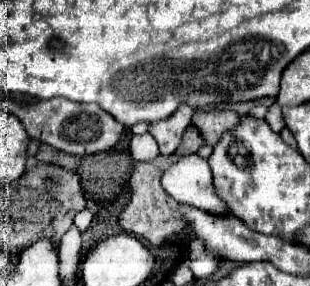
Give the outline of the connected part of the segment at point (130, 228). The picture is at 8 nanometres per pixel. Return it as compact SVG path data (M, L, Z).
M188 127L188 131L184 133L184 139L180 143L180 147L172 153L172 155L158 155L156 159L152 161L138 161L134 165L134 171L128 179L128 189L130 189L130 201L128 205L122 209L120 217L118 217L118 225L126 231L126 233L132 233L132 235L138 235L138 237L144 237L148 239L152 245L162 245L170 235L176 235L180 233L186 223L182 221L180 213L178 213L178 201L172 199L166 191L162 191L162 185L160 185L160 177L162 173L172 165L176 163L180 157L184 155L190 155L190 153L196 153L198 147L202 145L202 137L200 133L194 129L194 127Z

